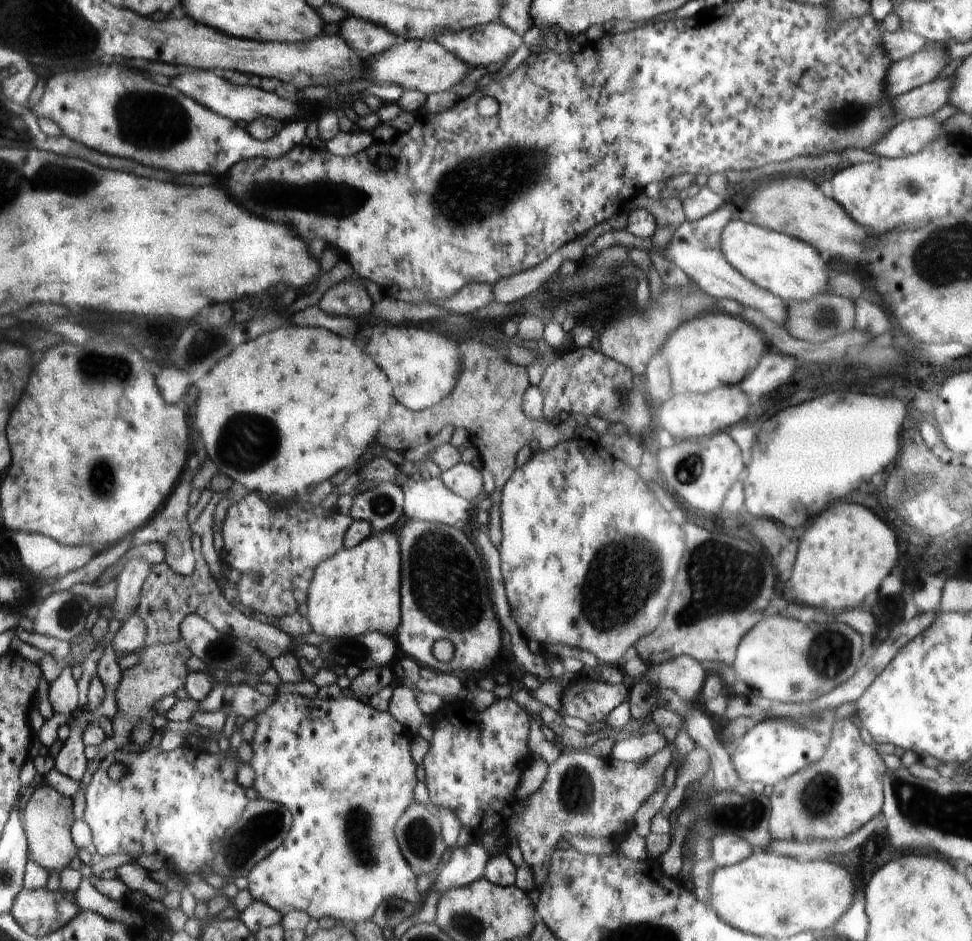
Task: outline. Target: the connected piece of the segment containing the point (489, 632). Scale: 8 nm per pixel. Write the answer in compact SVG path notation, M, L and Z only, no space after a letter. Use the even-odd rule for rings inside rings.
M420 519L409 520L402 528L400 534L400 546L404 546L404 626L400 627L400 634L396 635L403 655L415 660L422 667L430 668L437 673L450 673L460 670L460 672L486 672L488 666L492 666L494 660L498 660L498 652L500 652L500 624L492 606L492 594L490 594L490 586L486 580L486 574L482 570L482 562L480 556L476 552L476 548L472 546L472 542L458 530L450 525L439 522L423 521ZM437 640L450 640L454 646L454 656L447 662L438 661L432 653L432 647Z

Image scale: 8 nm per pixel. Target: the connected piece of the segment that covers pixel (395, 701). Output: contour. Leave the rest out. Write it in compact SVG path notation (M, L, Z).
M398 683L393 687L388 712L393 717L400 716L404 719L405 725L409 726L410 729L414 729L418 734L420 726L423 724L431 725L431 720L420 710L414 698L414 690Z

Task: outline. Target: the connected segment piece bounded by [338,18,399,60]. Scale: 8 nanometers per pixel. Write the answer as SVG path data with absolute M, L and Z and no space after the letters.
M346 18L340 22L338 37L346 40L365 60L378 56L388 47L396 44L399 38L386 28L366 22L362 18Z

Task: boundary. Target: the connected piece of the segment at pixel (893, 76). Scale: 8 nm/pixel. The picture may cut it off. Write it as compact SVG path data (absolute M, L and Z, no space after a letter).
M946 48L931 51L922 50L908 58L892 62L887 70L887 96L892 98L897 97L898 95L912 90L913 88L921 87L923 84L934 80L938 73L946 66L946 51Z

